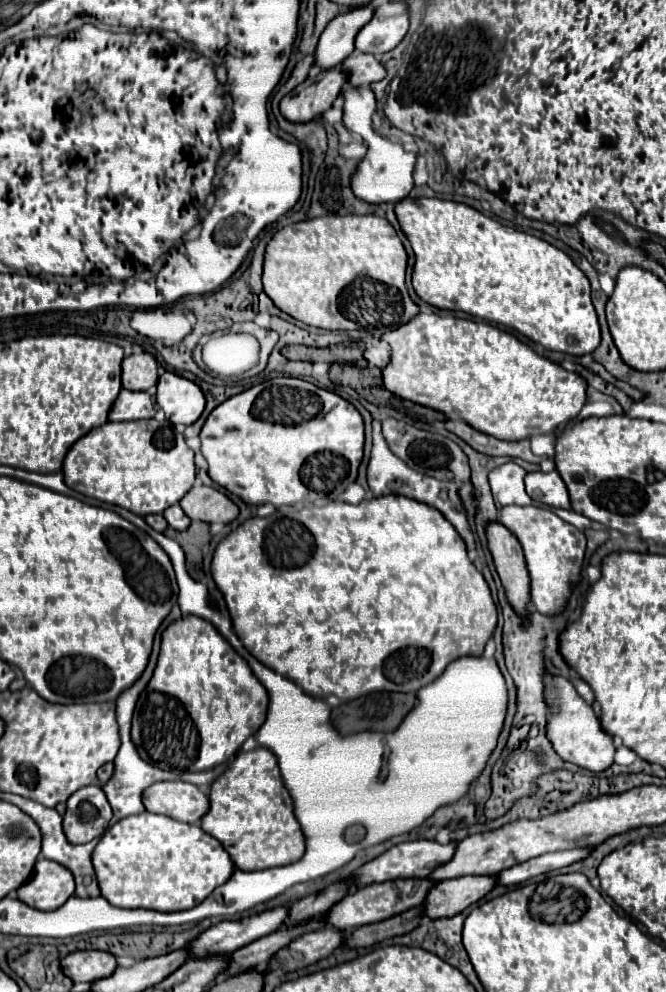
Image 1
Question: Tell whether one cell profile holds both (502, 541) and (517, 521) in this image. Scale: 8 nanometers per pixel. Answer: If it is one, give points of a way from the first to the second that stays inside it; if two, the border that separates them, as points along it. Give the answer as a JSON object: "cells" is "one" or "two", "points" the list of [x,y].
{"cells":"two","points":[[498,521],[509,532],[513,533],[513,536],[517,538],[523,547],[526,567],[531,579],[530,597],[532,607]]}

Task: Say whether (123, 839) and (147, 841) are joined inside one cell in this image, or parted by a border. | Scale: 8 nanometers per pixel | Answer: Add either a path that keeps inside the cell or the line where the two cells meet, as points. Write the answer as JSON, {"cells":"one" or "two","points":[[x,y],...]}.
{"cells":"one","points":[[144,846]]}

